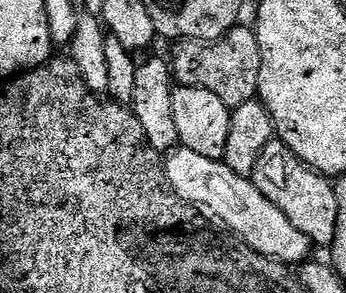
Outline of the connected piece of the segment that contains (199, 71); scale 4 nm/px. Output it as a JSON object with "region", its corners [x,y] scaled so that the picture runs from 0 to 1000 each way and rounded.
{"region":[[[705,82],[682,85],[647,130],[624,143],[538,143],[523,140],[520,157],[491,195],[491,222],[500,270],[523,294],[549,300],[595,300],[595,314],[618,314],[642,355],[679,369],[731,345],[751,317],[751,249],[757,246],[757,164],[740,133],[737,99],[705,92]]]}

